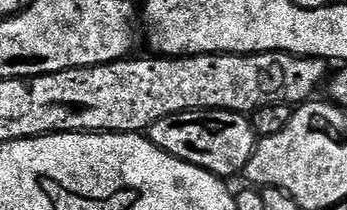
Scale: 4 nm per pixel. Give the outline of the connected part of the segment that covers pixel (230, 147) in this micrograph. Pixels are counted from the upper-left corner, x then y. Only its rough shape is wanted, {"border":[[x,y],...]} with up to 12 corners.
{"border":[[230,110],[163,116],[147,137],[222,180],[244,171],[259,141]]}

